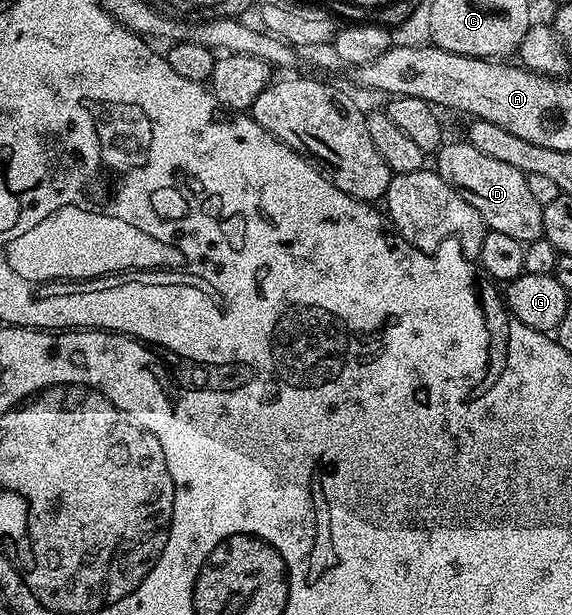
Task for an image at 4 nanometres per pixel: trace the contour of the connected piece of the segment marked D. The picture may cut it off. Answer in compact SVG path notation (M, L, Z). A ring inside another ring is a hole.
M467 140L446 141L436 151L436 158L435 169L438 176L468 197L469 203L475 208L475 212L479 212L488 229L503 232L522 244L542 237L542 207L527 189L527 175L522 170L511 164L503 164L503 160L495 160L495 156L479 152L479 148L475 148Z

